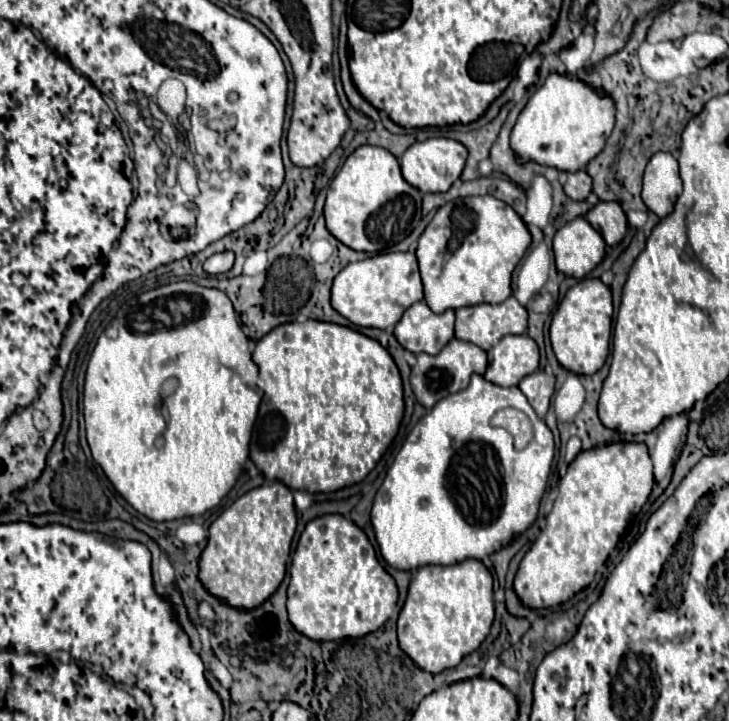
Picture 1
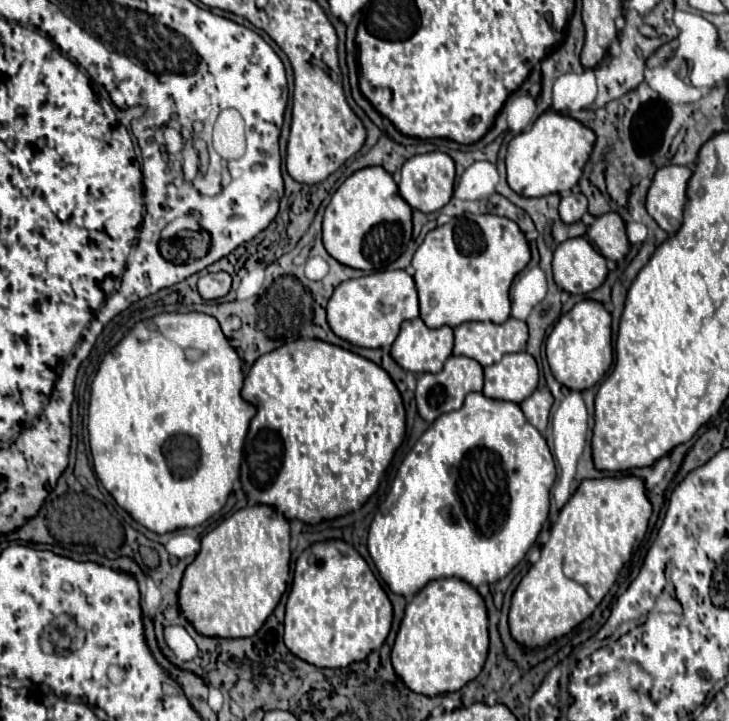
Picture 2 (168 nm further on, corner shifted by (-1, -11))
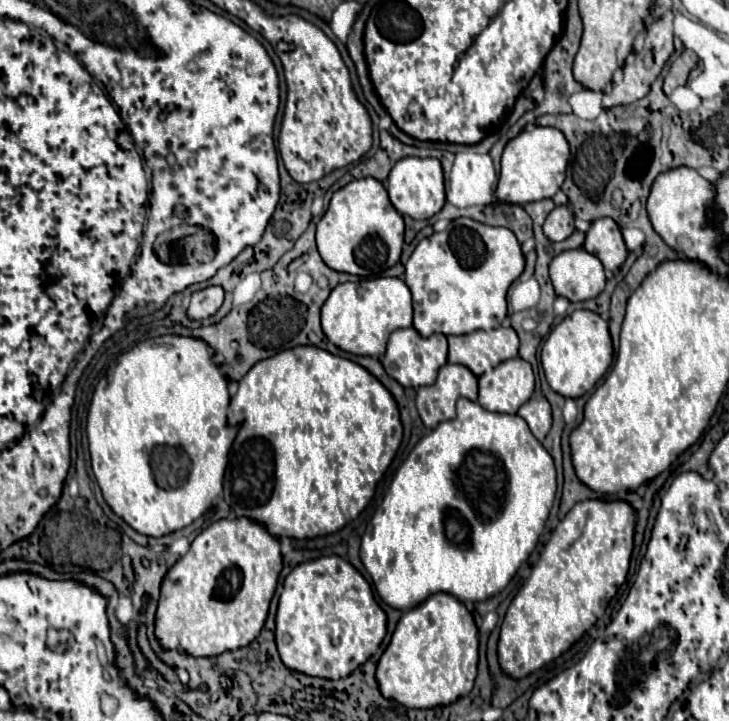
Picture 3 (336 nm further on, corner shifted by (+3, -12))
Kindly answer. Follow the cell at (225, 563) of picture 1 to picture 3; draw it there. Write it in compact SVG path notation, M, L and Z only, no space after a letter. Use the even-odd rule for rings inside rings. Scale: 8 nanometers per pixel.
M217 520L207 526L193 542L185 556L181 556L165 574L155 612L155 638L165 650L183 652L191 658L211 658L227 650L237 650L251 644L267 618L269 602L273 598L279 572L283 568L279 540L271 536L261 524L251 520Z

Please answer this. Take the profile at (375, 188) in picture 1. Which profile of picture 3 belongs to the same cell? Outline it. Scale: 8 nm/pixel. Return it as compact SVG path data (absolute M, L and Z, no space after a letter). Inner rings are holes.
M361 178L333 194L325 216L317 224L317 248L331 270L375 278L399 262L403 228L403 218L393 208L385 186L375 178Z

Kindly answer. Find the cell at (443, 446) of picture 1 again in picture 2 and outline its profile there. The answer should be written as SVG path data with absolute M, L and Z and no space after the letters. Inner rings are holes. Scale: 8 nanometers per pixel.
M469 393L461 409L435 419L407 453L387 499L369 527L367 547L381 579L405 599L411 599L425 583L441 577L457 577L473 587L499 581L535 543L549 515L549 491L555 479L553 455L517 403Z

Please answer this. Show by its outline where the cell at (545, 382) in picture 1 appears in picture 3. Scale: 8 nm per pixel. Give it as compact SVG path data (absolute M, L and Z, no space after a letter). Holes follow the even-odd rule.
M543 398L543 400L529 400L525 402L519 412L517 412L529 426L529 430L533 432L533 436L543 442L543 438L547 436L547 432L551 430L551 406L549 402Z

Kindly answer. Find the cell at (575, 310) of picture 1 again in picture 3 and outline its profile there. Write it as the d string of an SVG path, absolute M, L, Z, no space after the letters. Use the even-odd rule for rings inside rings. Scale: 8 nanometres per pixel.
M575 310L563 318L547 336L541 348L541 366L549 386L567 398L579 398L589 392L613 362L613 344L607 322L591 310Z

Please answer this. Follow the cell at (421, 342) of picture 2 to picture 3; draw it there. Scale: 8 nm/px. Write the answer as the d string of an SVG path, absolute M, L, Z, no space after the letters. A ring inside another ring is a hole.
M415 328L395 330L387 342L387 352L381 358L385 372L405 388L419 388L419 386L433 384L437 370L445 362L447 362L447 338L443 334L433 334L429 338L421 338Z

